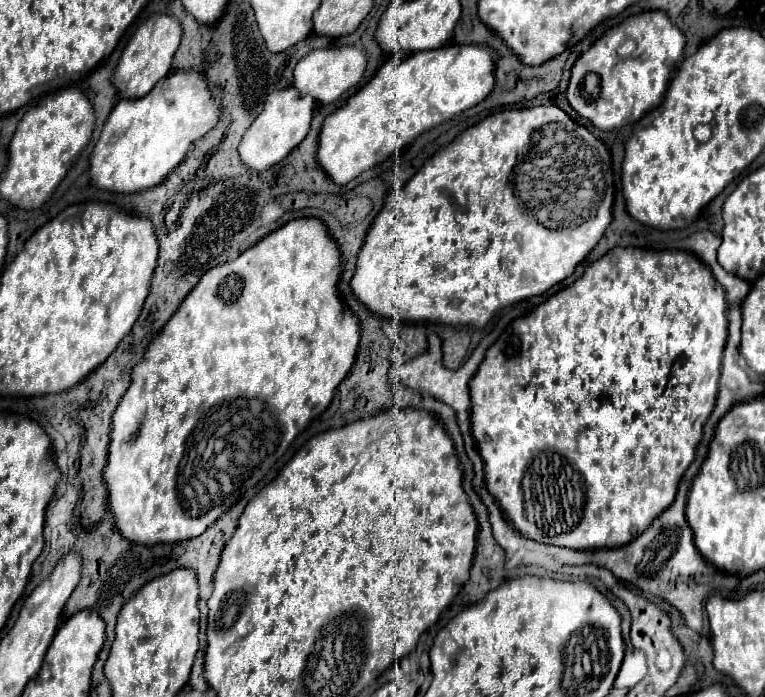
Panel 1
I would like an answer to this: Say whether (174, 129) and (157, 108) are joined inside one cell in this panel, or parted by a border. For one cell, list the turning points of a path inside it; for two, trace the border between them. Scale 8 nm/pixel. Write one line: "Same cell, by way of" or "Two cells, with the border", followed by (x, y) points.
Same cell, by way of (167, 119)

